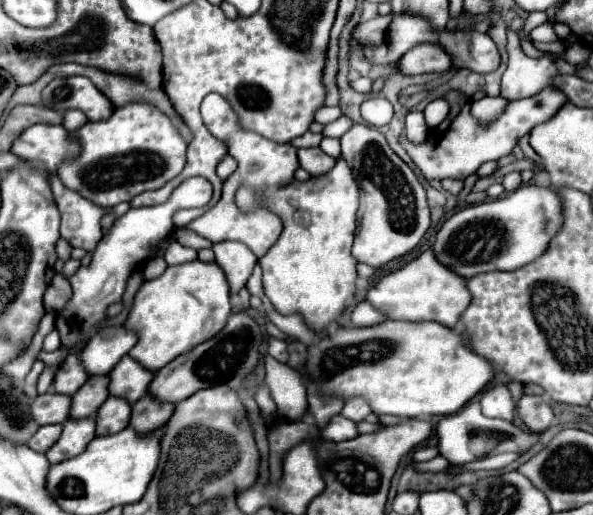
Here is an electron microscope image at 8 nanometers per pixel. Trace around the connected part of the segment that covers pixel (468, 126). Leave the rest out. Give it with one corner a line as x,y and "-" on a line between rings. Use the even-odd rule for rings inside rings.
551,86
547,90
541,90
535,96
510,102
497,122
493,122
489,128
481,128
477,124
477,120
469,114
469,110
471,110
471,98
469,96
465,96
459,90
449,90
441,98
445,102
449,102
449,106
451,106
449,116
439,126
435,126
427,132
425,142
413,144
407,138
407,134
403,134
403,138
399,138
403,142
403,148
411,156
413,164
421,170
421,174
427,180
445,180
445,178
465,180
483,162
499,160
499,158
507,156
521,136
529,134
533,130
533,126
549,122
559,112
559,106
563,106
563,102
567,102
567,96
561,90

